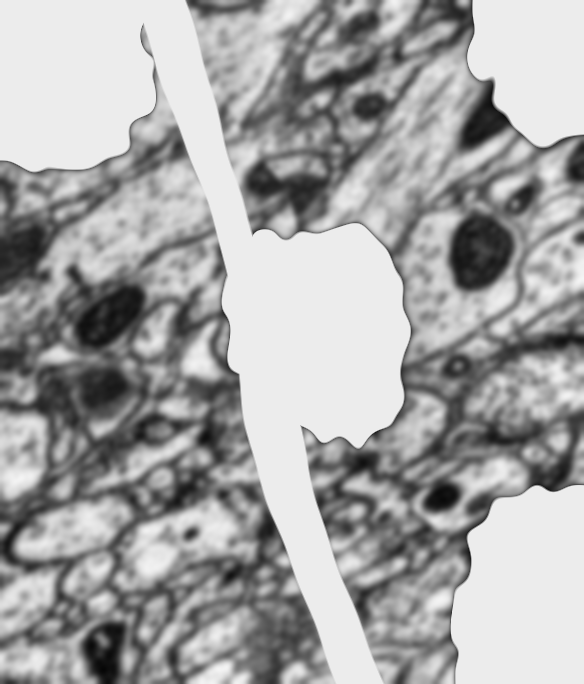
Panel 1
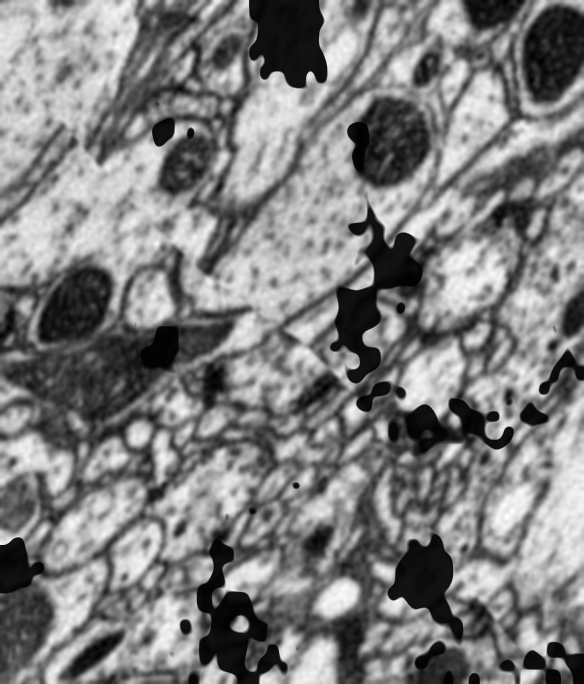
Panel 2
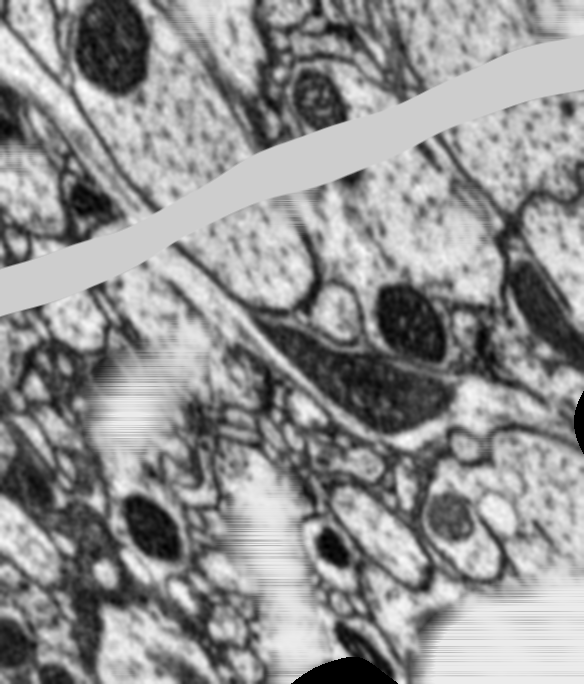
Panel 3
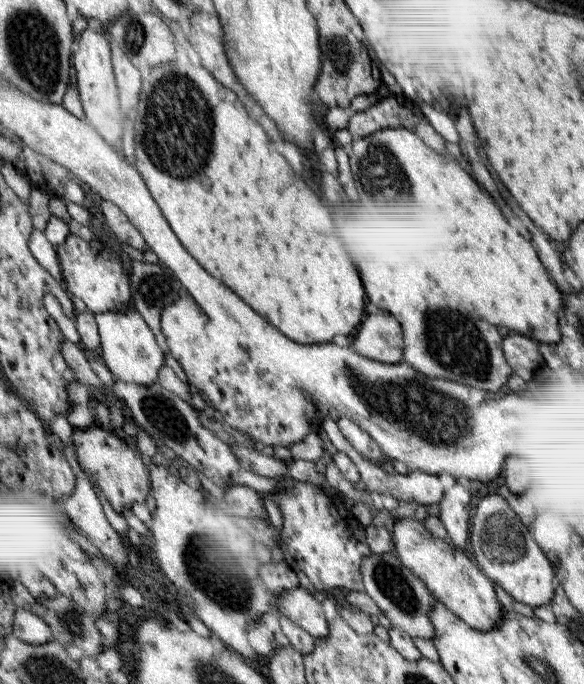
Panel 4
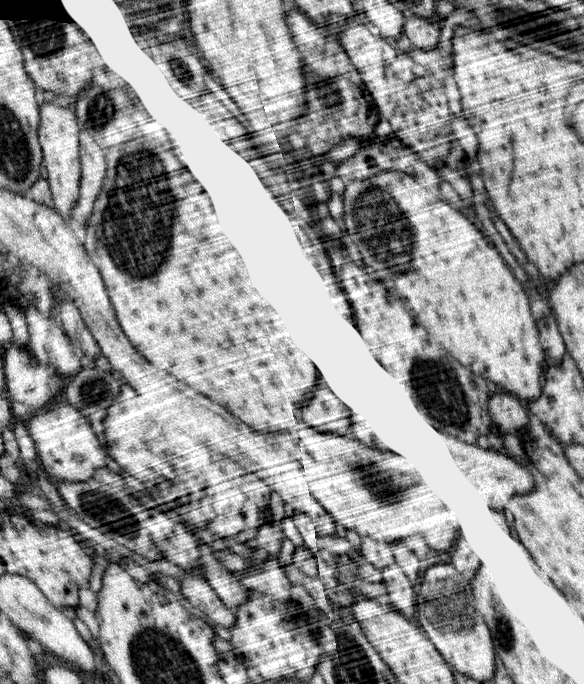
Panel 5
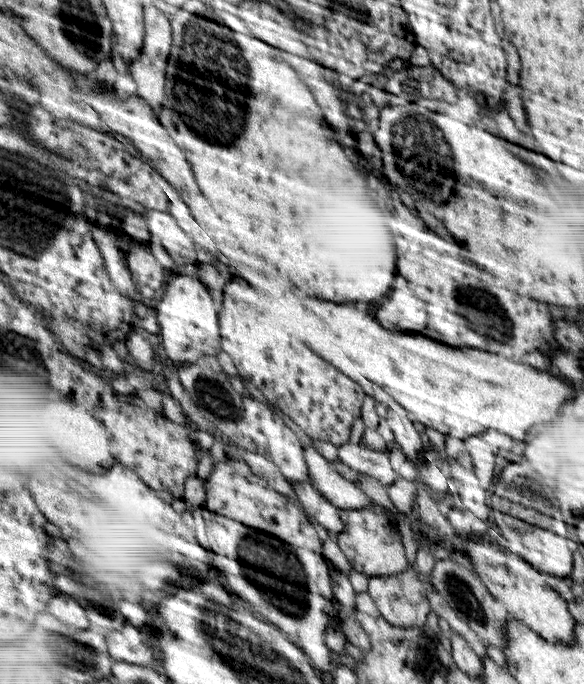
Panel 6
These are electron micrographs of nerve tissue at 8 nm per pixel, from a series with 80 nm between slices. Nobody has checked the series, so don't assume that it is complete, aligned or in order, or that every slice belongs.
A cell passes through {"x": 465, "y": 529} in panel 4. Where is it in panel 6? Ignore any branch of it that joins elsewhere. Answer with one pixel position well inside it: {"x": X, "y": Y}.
{"x": 473, "y": 497}

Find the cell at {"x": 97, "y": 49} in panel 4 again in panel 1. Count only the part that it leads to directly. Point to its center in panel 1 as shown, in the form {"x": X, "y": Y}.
{"x": 559, "y": 264}

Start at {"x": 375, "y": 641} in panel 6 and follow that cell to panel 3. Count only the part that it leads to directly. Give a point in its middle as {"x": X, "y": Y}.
{"x": 230, "y": 573}

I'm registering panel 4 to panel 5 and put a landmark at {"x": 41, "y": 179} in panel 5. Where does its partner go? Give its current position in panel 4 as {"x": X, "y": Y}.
{"x": 71, "y": 92}

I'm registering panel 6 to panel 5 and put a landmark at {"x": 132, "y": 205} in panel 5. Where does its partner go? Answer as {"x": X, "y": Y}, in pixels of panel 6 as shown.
{"x": 206, "y": 75}

